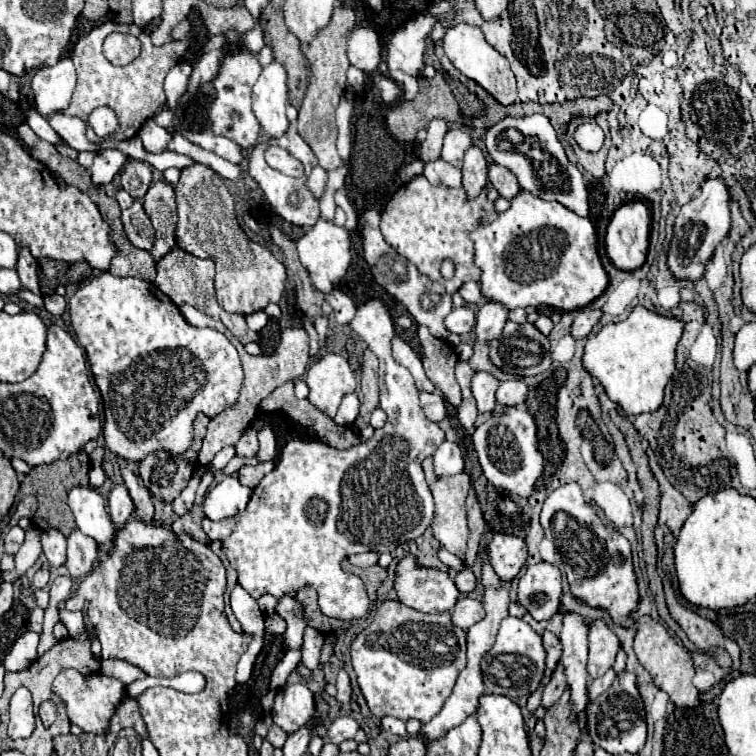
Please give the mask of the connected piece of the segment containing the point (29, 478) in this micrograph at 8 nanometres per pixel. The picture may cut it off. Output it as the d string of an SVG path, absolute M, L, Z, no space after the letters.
M81 449L79 453L71 455L65 461L55 461L55 463L49 463L49 465L37 465L25 475L25 479L21 483L21 495L35 495L37 497L39 507L37 507L37 513L33 515L31 523L39 531L47 531L47 529L55 527L63 535L69 535L75 529L73 513L67 507L67 491L75 485L87 485L89 483L87 471L89 471L89 455Z

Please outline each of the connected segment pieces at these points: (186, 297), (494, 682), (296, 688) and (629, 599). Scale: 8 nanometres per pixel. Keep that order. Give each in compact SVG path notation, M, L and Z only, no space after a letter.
M179 247L171 249L157 265L157 277L155 277L155 285L175 303L175 305L181 305L181 303L189 303L193 305L195 309L211 315L213 319L219 319L225 323L225 327L243 343L247 345L249 341L257 341L257 333L251 331L247 325L245 325L245 317L239 315L239 313L227 313L223 311L223 307L217 303L215 299L215 289L213 289L213 275L215 275L215 263L211 259L199 259Z
M519 617L503 619L495 645L491 647L489 653L485 653L485 657L481 661L485 693L503 695L503 697L509 697L511 701L529 697L531 693L535 693L535 689L539 689L539 685L543 681L545 657L547 657L547 653L545 653L541 635L537 635L529 623L525 623Z
M289 683L277 691L273 703L273 721L287 733L295 733L311 719L315 709L315 695L305 683Z
M567 483L555 489L543 503L541 525L545 535L553 537L559 553L563 555L567 581L575 597L587 601L593 607L609 611L613 621L621 627L633 627L631 613L639 605L639 587L631 561L631 545L625 535L615 531L597 509L585 501L585 495L577 483Z

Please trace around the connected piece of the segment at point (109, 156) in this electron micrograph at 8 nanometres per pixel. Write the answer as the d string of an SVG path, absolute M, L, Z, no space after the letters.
M105 149L95 153L95 161L91 165L91 177L95 185L109 183L129 161L129 157L117 149Z

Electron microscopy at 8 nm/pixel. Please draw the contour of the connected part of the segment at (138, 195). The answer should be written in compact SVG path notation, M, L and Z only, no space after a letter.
M131 159L123 173L121 173L121 187L133 197L133 199L143 199L147 189L151 187L151 177L153 177L153 171L151 171L151 165L145 163L145 161L135 161Z

